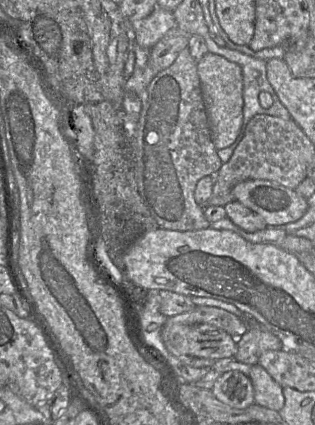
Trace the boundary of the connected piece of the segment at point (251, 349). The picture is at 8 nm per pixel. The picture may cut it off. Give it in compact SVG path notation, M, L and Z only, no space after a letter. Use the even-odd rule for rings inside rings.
M256 324L249 325L249 329L236 341L237 353L234 359L251 366L259 364L263 352L283 349L281 340L275 334Z

